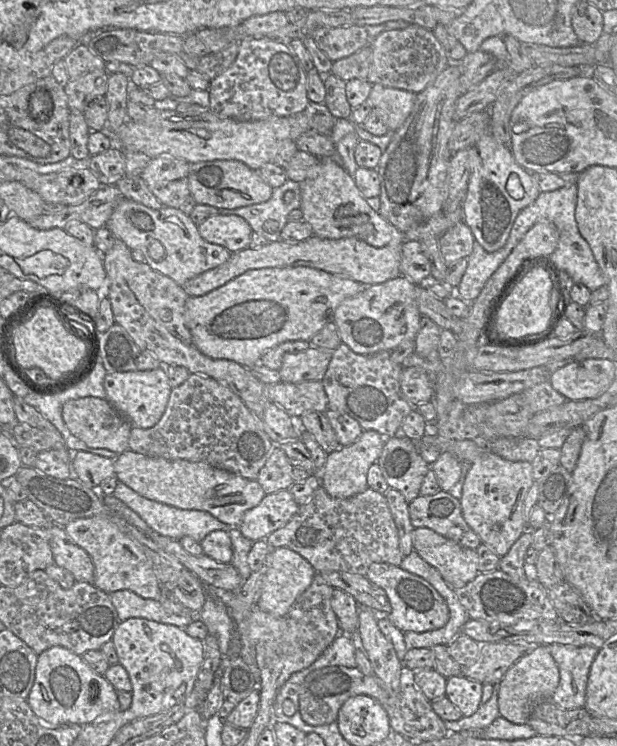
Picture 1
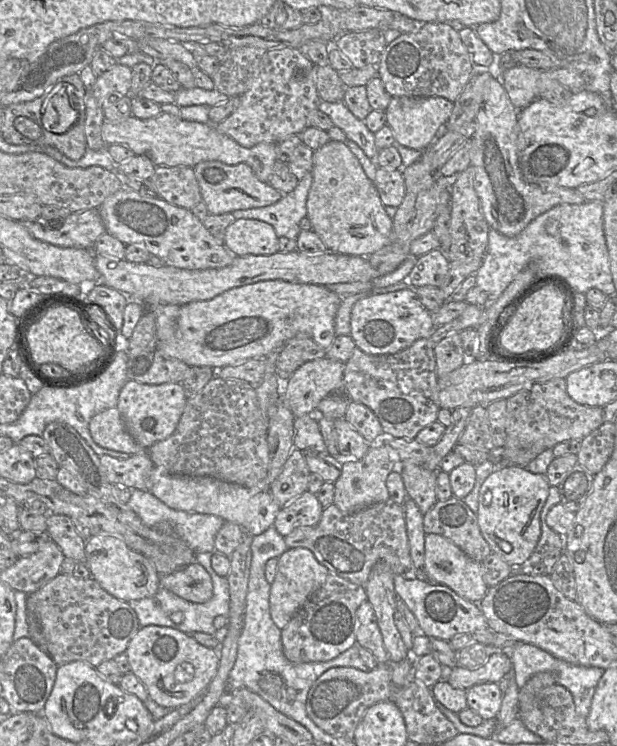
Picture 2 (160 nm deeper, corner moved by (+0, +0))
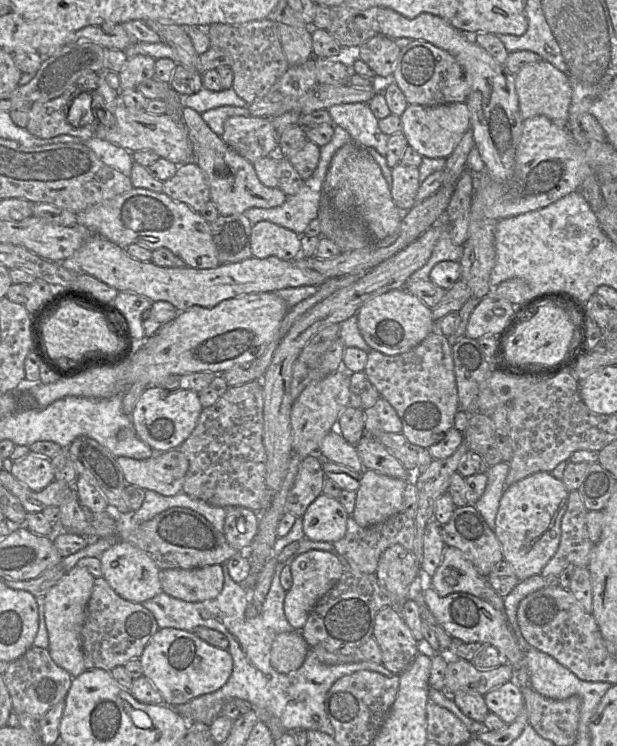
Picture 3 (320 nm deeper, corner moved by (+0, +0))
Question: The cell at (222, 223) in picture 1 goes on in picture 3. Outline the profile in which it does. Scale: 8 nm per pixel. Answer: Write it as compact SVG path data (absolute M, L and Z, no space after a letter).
M260 221L252 226L250 245L252 257L276 257L281 260L296 260L301 256L301 235L269 221Z

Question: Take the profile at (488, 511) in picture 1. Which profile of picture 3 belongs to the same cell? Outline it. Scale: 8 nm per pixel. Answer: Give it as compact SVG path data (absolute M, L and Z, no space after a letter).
M537 472L537 473L531 474L504 490L499 503L499 507L498 507L498 511L495 519L495 528L493 532L495 533L495 535L497 536L498 540L501 543L503 559L511 565L519 581L525 580L533 575L541 574L543 567L556 553L559 547L560 538L561 538L561 520L567 509L567 501L568 501L568 491L564 483L561 480L555 478L549 472Z

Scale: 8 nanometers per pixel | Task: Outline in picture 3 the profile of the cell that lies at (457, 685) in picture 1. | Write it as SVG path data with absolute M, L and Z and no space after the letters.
M510 681L486 693L484 700L489 711L506 724L512 723L524 708L522 690Z

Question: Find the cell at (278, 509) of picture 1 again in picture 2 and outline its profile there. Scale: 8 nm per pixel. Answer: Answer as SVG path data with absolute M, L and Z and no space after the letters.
M306 491L280 508L273 527L285 537L296 528L316 525L324 508L314 493Z

